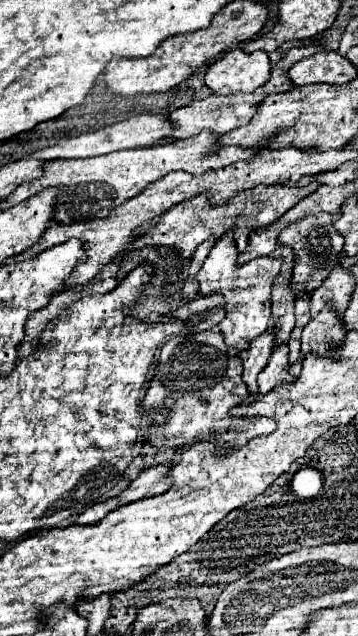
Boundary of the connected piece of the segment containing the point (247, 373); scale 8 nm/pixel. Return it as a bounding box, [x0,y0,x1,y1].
[238,329,274,405]

